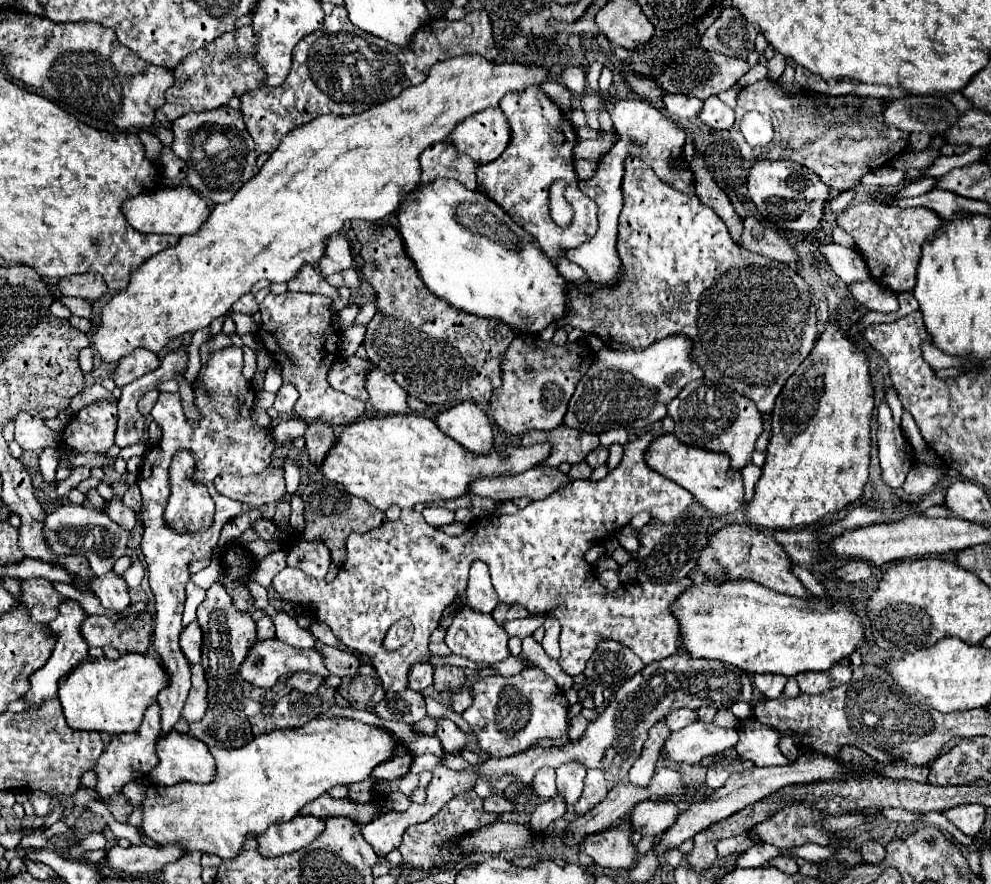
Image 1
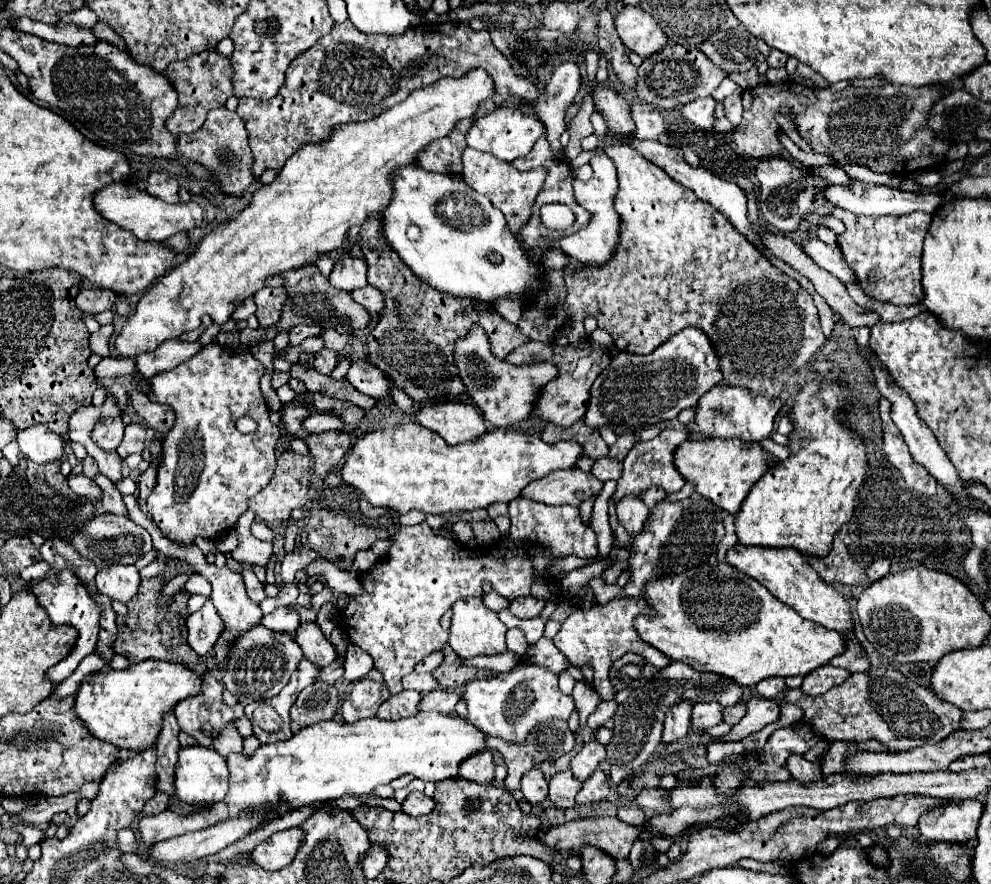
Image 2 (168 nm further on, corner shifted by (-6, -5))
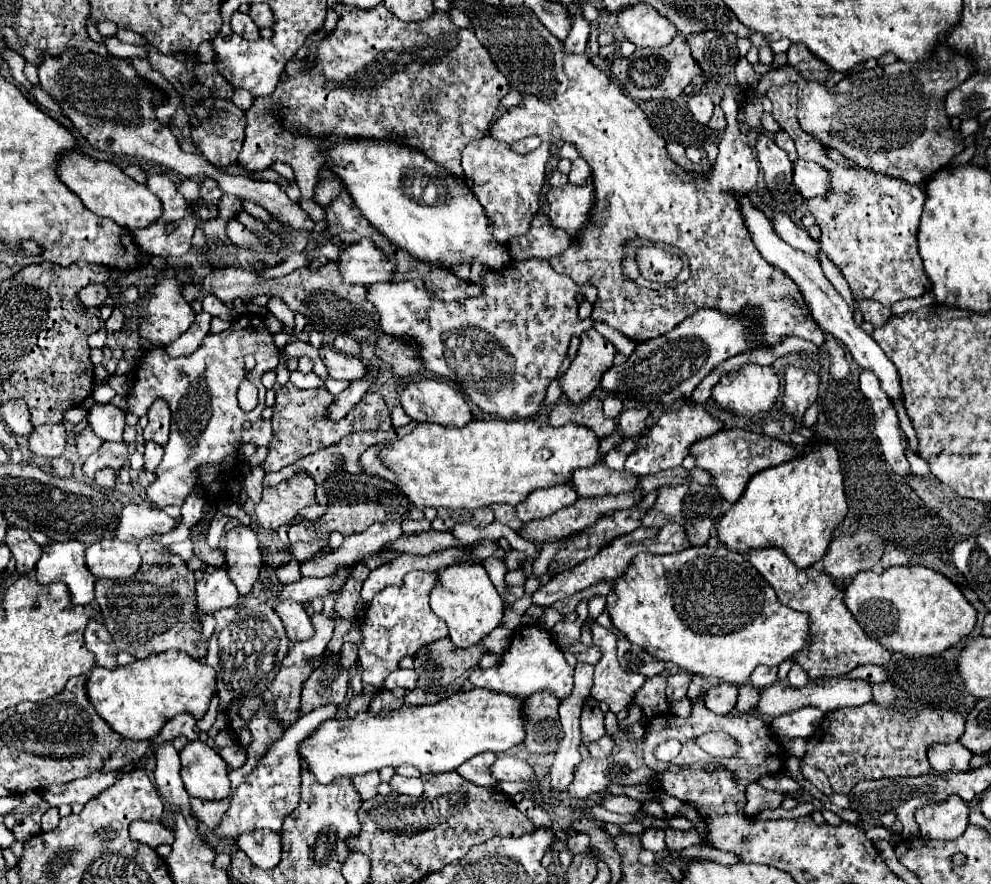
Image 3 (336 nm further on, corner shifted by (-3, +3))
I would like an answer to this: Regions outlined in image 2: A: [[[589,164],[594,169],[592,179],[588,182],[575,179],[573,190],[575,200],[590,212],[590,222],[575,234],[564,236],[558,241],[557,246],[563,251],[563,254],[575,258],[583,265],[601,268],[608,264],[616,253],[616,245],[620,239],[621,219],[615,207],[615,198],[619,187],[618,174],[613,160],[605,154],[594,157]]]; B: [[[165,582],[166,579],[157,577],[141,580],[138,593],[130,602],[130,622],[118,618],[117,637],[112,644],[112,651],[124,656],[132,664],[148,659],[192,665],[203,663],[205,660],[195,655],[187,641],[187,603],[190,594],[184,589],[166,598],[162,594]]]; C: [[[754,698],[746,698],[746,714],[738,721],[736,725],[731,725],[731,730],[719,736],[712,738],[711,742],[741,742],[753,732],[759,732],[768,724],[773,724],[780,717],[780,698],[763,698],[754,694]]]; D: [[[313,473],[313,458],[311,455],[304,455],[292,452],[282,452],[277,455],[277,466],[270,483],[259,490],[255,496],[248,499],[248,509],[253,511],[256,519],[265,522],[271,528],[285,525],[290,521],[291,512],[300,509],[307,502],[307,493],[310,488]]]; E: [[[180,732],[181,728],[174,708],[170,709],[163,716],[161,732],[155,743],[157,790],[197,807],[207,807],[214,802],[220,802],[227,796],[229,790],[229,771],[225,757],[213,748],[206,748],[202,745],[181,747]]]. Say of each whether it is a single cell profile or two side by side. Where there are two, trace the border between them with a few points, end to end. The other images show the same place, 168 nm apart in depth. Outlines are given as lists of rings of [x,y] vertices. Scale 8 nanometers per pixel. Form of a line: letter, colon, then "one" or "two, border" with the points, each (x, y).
A: one
B: one
C: one
D: one
E: two, border (180, 746), (174, 765), (172, 780), (173, 796)

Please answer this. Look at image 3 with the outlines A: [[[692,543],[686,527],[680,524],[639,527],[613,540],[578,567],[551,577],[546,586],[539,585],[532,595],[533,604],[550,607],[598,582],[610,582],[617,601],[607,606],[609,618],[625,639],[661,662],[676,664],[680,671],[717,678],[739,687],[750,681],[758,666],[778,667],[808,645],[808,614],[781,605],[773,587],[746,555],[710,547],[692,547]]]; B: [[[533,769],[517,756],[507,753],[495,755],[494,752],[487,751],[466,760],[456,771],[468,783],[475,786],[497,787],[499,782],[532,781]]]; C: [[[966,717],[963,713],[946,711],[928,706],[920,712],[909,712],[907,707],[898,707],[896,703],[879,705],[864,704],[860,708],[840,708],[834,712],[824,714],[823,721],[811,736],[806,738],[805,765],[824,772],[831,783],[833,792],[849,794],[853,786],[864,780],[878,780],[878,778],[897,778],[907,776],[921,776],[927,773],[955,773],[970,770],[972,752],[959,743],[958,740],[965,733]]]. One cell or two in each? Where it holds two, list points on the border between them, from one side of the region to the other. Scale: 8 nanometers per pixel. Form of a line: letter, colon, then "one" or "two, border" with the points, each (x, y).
A: two, border (691, 547), (670, 553), (639, 552), (613, 583)
B: two, border (496, 755), (490, 765), (490, 773), (497, 783)
C: two, border (957, 741), (933, 743), (926, 749), (927, 764), (933, 771)

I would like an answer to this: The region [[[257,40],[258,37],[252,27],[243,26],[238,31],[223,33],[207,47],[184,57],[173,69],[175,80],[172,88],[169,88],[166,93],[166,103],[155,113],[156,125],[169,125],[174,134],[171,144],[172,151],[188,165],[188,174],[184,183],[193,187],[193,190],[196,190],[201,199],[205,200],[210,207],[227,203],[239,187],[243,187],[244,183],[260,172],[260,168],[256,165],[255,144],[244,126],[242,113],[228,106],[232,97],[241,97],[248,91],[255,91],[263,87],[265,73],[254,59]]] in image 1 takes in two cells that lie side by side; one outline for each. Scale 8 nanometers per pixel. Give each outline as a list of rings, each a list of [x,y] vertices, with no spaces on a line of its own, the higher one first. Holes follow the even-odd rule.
[[[243,26],[238,31],[223,33],[207,47],[184,57],[173,69],[175,80],[166,93],[166,103],[155,113],[156,125],[171,126],[174,120],[190,112],[217,109],[228,105],[232,97],[241,97],[248,91],[263,87],[265,73],[254,59],[257,40],[252,27]]]
[[[224,105],[211,111],[190,112],[174,120],[170,128],[174,134],[171,149],[188,165],[184,183],[193,187],[210,207],[227,203],[239,187],[260,172],[255,144],[239,110]]]

